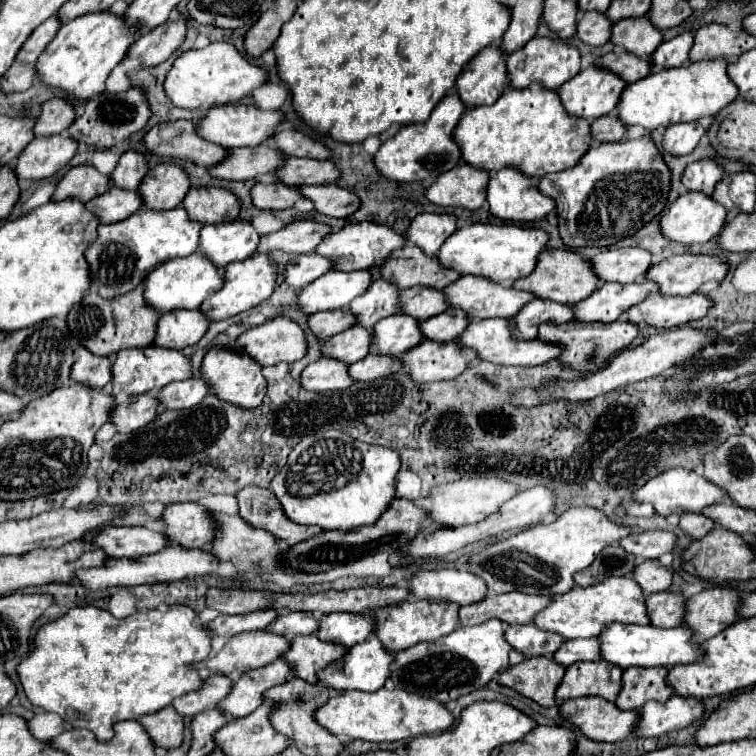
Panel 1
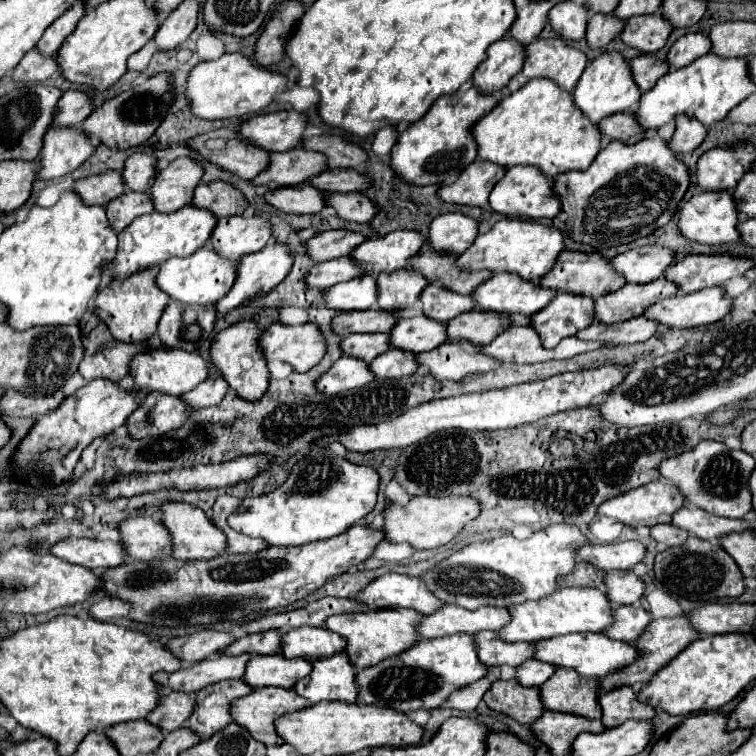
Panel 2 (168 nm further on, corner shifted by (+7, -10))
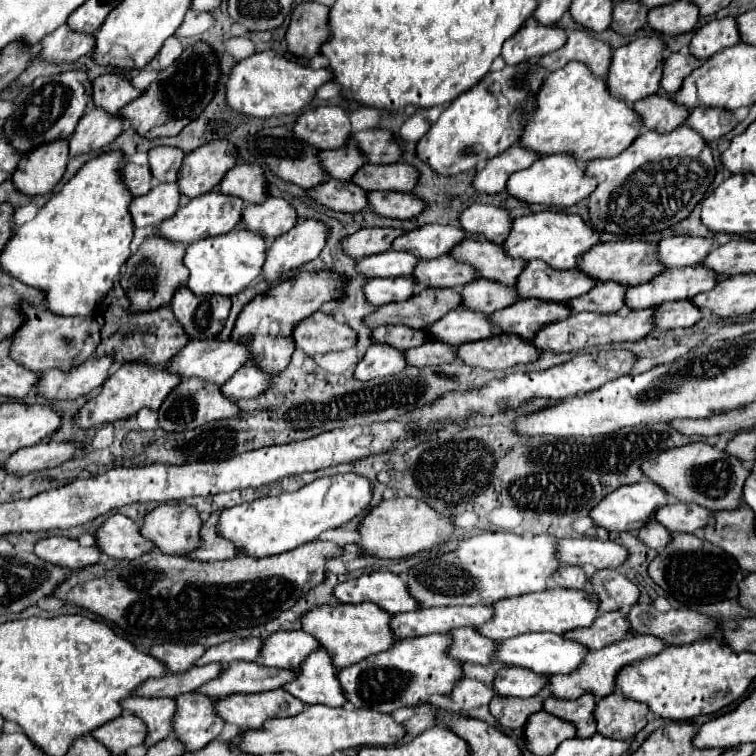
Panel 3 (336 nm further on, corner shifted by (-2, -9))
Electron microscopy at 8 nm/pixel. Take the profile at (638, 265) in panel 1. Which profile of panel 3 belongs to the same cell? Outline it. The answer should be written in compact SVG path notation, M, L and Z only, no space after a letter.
M671 236L659 242L659 260L667 268L701 264L713 248L713 238Z

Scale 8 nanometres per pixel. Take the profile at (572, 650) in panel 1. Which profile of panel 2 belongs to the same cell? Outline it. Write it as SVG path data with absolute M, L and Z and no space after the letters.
M528 659L516 669L516 679L524 687L540 687L552 677L554 671L556 667L552 663L538 663L538 659Z

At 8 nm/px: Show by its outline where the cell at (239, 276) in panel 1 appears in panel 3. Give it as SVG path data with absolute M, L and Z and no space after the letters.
M303 220L289 232L279 236L267 248L267 262L263 268L263 280L275 280L281 272L299 268L315 260L331 232L331 226L319 220Z

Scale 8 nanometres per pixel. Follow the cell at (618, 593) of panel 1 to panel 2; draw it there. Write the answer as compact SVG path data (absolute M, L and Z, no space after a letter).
M558 587L550 597L540 601L530 601L522 605L508 607L512 621L498 631L504 641L528 641L536 643L542 639L552 639L558 635L568 635L576 631L604 631L614 623L614 609L606 593L600 589L584 589L584 587Z

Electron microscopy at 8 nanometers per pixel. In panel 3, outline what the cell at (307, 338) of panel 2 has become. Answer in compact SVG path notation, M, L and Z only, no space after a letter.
M317 310L313 316L299 322L293 338L297 348L309 356L317 356L333 350L353 348L357 342L357 332L347 324L339 324L331 314Z

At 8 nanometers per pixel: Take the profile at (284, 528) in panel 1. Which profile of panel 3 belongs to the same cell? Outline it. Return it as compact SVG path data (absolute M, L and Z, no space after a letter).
M213 512L201 526L201 542L195 550L191 550L191 554L185 554L187 558L191 560L201 560L201 562L215 562L215 560L231 560L237 556L237 550L231 542L219 538L215 534L215 526L217 526L217 518L219 518L219 512Z

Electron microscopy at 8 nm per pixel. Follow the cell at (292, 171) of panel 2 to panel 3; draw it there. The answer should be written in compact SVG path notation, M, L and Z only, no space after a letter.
M347 142L335 150L323 150L319 158L327 176L335 180L351 180L355 176L355 170L365 164L363 152L353 142Z

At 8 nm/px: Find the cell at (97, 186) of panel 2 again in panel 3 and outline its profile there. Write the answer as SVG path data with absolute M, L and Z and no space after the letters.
M125 164L123 168L123 178L125 178L125 184L129 186L131 194L133 196L143 196L151 190L151 170L149 166L137 166L137 164Z

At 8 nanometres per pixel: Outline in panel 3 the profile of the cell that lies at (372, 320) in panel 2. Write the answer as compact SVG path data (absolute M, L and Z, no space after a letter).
M423 288L409 300L391 302L377 308L365 318L367 326L403 324L411 328L425 328L443 318L443 314L461 308L461 294L453 288Z

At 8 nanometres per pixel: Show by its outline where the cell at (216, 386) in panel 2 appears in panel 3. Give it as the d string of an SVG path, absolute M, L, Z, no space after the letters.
M247 362L239 372L233 374L233 378L229 382L223 384L223 394L239 400L239 398L255 398L259 394L263 394L263 390L271 388L271 374L263 372L261 368L257 368L253 362Z

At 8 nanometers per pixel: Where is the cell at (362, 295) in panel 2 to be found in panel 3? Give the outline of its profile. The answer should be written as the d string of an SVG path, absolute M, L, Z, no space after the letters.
M373 278L365 286L365 296L373 306L399 302L411 298L417 292L413 278Z

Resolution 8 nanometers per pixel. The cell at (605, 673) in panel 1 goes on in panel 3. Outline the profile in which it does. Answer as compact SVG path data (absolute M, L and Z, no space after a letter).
M583 694L577 700L557 700L553 696L551 698L547 696L543 700L543 710L575 724L579 738L589 738L591 734L595 734L593 708L595 708L595 698L591 694Z

